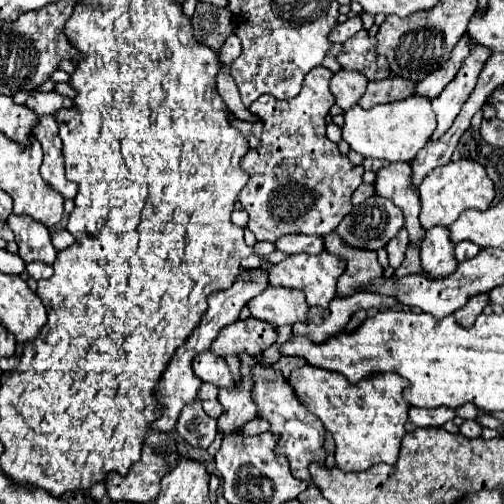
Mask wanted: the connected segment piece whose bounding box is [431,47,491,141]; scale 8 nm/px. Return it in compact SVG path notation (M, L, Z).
M487 47L473 49L471 55L461 65L459 73L455 75L455 79L445 87L445 91L441 91L441 95L437 99L431 101L431 107L437 115L437 129L433 131L431 141L439 139L441 135L445 135L449 131L449 127L453 125L453 119L461 111L461 105L465 103L469 93L473 91L477 77L489 57L491 57L491 51Z

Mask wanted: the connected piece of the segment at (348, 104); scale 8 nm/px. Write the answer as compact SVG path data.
M341 69L331 79L331 93L335 95L337 105L343 111L349 111L351 107L355 107L359 103L359 99L367 91L367 85L369 85L369 79L365 75Z

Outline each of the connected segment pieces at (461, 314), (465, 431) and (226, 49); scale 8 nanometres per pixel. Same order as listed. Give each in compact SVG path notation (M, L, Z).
M485 293L475 295L473 299L469 299L469 303L467 303L465 307L457 309L457 311L453 313L453 317L457 319L457 323L459 323L461 327L469 327L469 325L475 323L477 315L481 315L481 311L483 311L483 307L485 307L487 303L489 303L489 297L487 297Z
M463 421L459 433L465 437L481 437L481 425L477 421Z
M235 35L227 37L227 41L221 47L221 61L225 61L225 65L231 65L239 57L239 53L241 53L241 41Z

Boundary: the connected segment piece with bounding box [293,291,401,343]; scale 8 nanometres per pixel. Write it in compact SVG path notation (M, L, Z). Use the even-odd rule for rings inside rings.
M361 291L361 295L351 297L335 297L329 307L311 307L307 313L307 323L295 323L293 335L307 337L313 343L325 343L327 339L339 335L345 331L345 325L349 323L351 315L359 309L397 309L401 303L393 297L387 297L383 293L373 291Z

